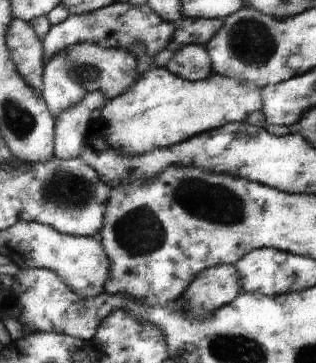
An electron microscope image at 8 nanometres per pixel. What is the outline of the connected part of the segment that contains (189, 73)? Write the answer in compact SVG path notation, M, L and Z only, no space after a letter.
M187 45L179 48L175 56L169 60L166 69L188 81L205 80L213 74L210 54L206 47L201 45Z

